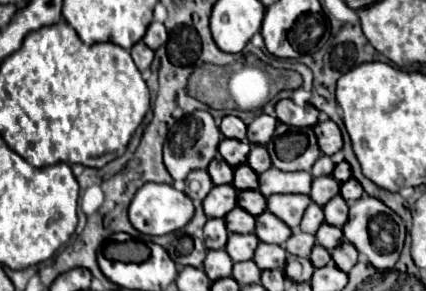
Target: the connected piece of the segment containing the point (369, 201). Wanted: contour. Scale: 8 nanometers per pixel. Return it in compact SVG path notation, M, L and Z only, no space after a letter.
M366 193L355 203L349 203L349 221L345 223L343 233L357 247L359 253L367 255L369 263L379 271L389 271L397 263L405 241L405 225L401 217L385 203L375 197L369 197Z

